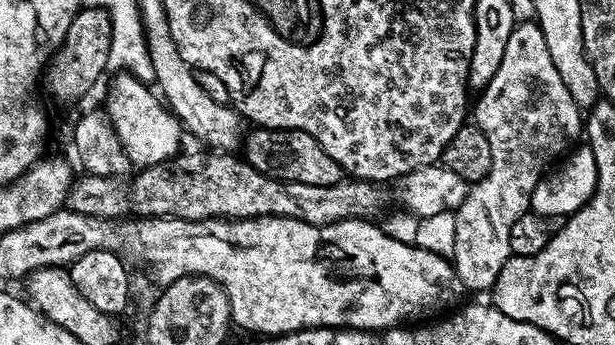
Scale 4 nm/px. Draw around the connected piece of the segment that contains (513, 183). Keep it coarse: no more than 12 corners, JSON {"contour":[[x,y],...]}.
{"contour":[[534,20],[473,105],[493,167],[454,212],[464,290],[513,223],[585,117]]}

